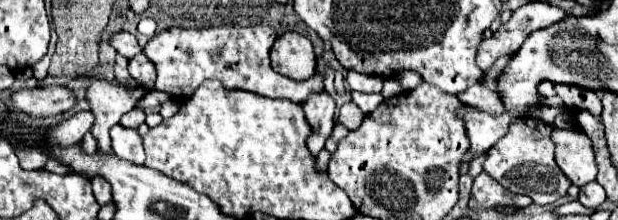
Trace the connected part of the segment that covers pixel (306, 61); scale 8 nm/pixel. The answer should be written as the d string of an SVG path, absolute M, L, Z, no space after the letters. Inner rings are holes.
M295 31L283 33L275 39L275 47L271 47L271 67L281 75L299 81L311 77L317 67L311 41Z

